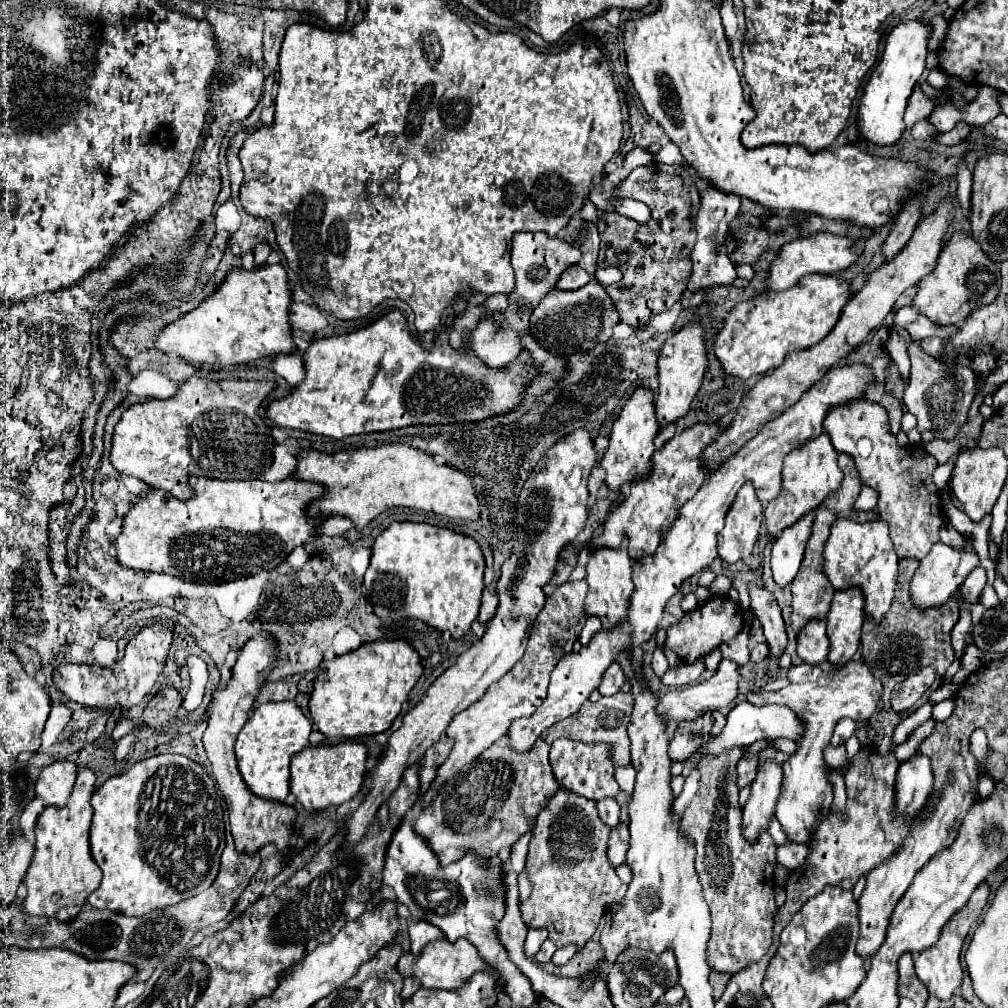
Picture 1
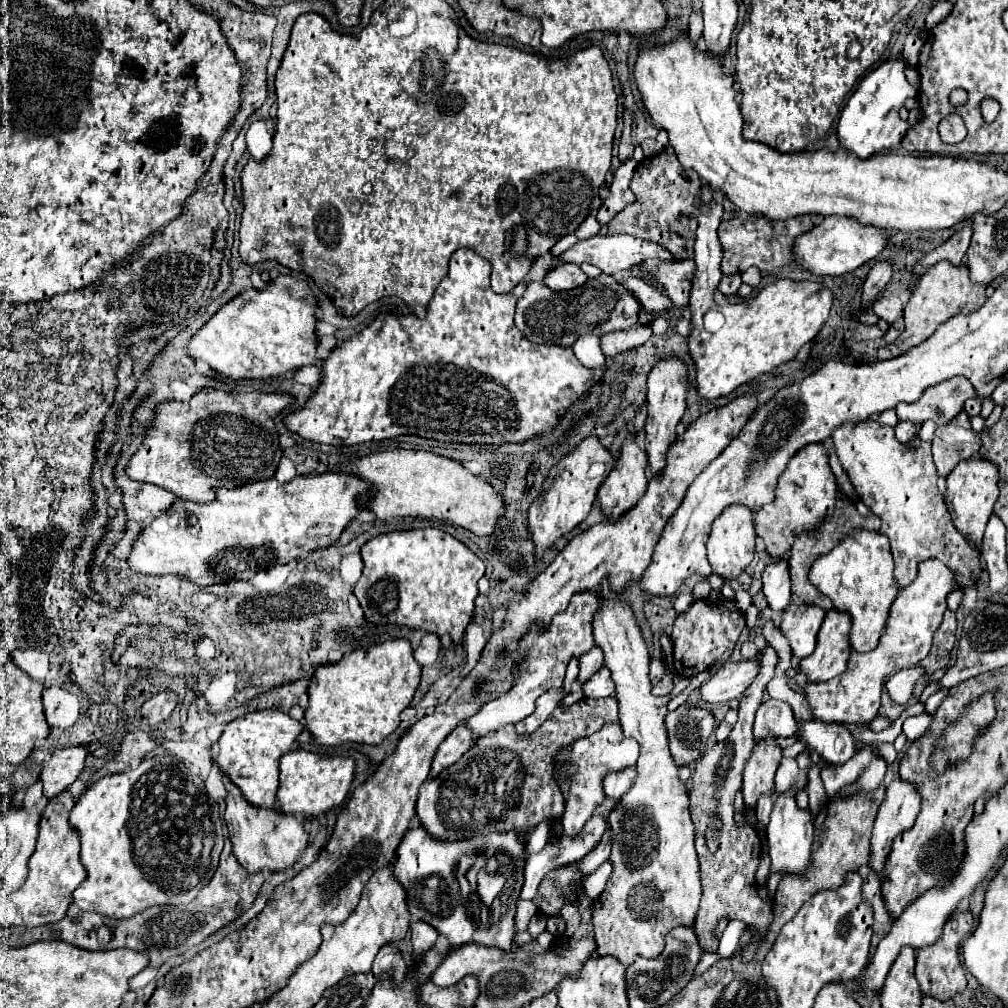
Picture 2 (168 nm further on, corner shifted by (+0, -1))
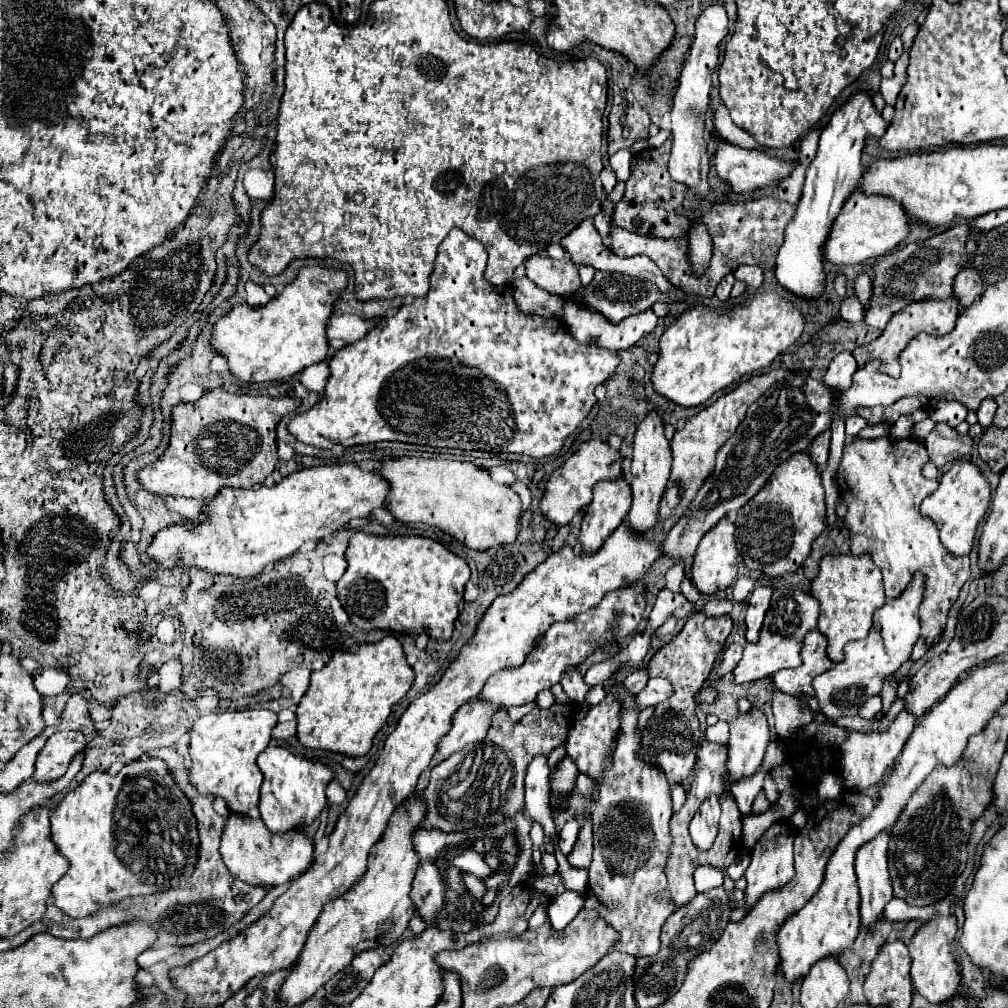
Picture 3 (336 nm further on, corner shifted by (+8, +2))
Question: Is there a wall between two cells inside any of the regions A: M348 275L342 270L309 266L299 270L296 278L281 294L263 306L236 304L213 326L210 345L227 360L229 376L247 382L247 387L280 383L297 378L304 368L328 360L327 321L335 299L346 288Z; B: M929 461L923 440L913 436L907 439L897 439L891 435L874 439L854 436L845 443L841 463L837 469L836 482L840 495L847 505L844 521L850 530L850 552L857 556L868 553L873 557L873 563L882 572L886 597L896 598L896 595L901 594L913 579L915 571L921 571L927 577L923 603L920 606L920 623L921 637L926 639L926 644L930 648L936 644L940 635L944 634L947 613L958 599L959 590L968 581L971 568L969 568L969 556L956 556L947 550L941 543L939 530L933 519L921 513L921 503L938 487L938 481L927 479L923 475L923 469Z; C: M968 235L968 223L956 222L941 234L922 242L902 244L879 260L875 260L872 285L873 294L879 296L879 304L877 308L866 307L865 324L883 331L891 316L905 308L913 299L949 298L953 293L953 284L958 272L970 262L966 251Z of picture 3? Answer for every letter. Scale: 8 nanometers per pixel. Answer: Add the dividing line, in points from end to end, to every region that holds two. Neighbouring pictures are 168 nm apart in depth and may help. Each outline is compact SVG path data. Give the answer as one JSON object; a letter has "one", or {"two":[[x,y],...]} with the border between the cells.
{"A":"one","B":"one","C":"one"}

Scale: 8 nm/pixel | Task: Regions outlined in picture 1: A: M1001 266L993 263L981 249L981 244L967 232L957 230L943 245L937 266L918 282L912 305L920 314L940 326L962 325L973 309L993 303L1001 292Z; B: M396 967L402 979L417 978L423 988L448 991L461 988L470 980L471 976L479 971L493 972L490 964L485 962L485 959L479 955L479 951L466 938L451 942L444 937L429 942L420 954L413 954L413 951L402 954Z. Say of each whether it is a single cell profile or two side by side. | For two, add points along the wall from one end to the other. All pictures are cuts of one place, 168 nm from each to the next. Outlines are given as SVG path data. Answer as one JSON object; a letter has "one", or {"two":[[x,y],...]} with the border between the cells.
{"A":"one","B":"one"}

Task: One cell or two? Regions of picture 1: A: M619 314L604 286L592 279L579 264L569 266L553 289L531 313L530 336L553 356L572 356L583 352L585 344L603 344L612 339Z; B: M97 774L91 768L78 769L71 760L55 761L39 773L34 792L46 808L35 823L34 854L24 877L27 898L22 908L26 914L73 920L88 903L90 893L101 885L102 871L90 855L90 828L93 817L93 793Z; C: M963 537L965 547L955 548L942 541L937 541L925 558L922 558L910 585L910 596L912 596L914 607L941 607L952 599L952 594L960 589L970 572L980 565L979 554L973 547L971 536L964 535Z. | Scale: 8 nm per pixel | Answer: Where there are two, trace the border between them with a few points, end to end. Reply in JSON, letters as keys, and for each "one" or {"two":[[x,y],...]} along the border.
{"A":{"two":[[592,279],[577,289],[567,290],[555,287]]},"B":{"two":[[78,769],[68,800],[61,805],[49,805],[46,807]]},"C":"one"}

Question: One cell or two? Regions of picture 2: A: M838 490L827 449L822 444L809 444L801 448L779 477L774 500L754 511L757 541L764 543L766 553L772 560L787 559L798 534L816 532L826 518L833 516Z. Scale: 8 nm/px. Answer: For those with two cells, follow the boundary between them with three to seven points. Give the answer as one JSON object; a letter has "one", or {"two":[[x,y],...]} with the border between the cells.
{"A":"one"}

